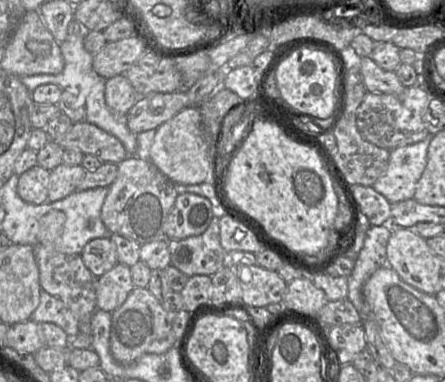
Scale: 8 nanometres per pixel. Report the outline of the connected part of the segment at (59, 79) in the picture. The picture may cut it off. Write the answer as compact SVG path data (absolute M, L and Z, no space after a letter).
M68 35L60 43L60 50L64 59L64 68L59 74L38 74L20 77L21 82L32 93L33 90L47 83L52 83L61 87L64 91L73 92L80 95L85 102L85 121L103 129L118 138L123 144L128 155L135 155L137 150L137 134L133 133L127 125L127 114L114 112L105 101L106 80L93 69L93 57L84 47L84 35Z

